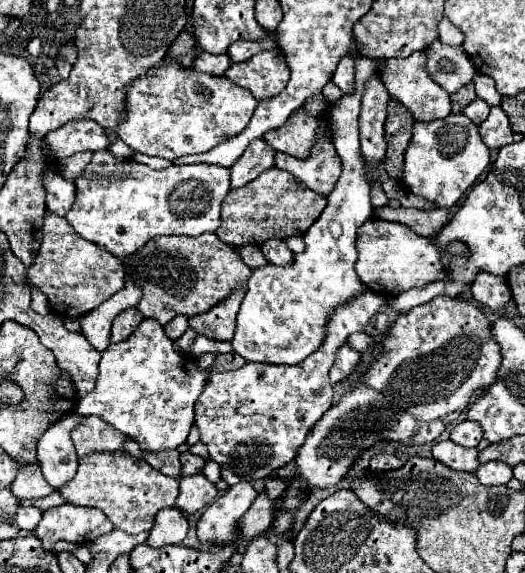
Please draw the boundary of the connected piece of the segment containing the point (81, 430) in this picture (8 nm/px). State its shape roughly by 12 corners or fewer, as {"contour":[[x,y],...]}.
{"contour":[[83,417],[71,437],[79,457],[123,451],[123,433]]}

